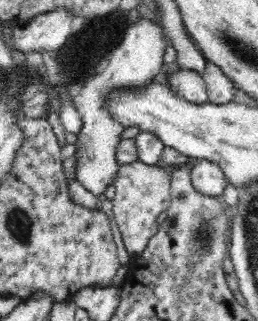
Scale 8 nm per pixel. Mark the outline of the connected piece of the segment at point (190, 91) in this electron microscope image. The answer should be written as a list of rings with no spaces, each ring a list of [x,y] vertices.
[[[180,69],[168,80],[170,88],[183,99],[194,104],[208,102],[207,86],[200,73],[194,70]]]

